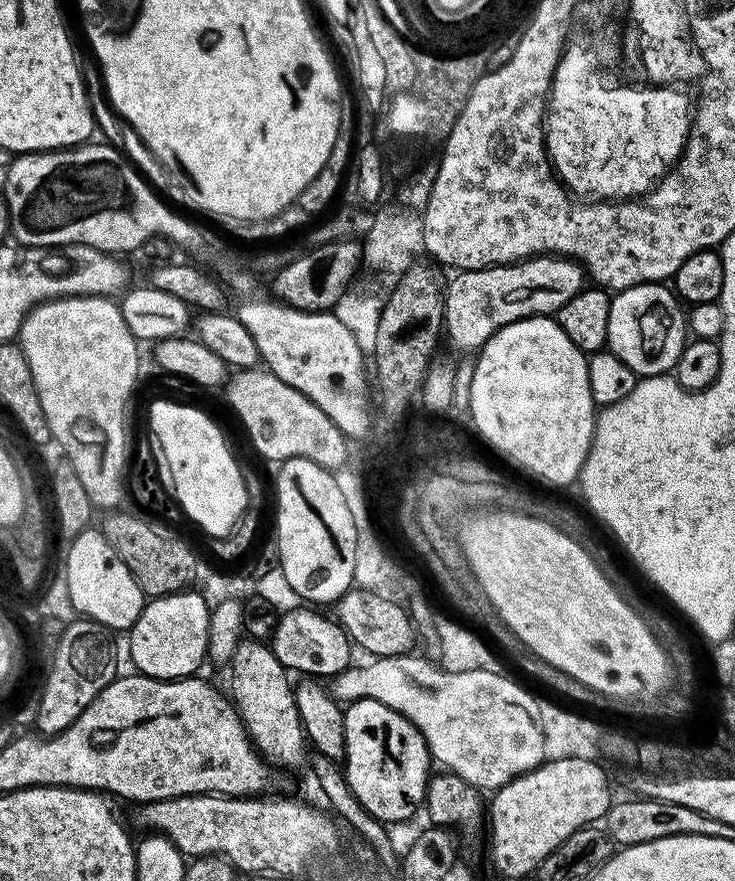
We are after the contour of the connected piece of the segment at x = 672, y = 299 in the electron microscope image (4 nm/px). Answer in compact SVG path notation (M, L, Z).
M667 283L636 284L612 296L607 334L607 351L616 356L633 377L663 376L676 367L689 339L686 312L675 291Z

